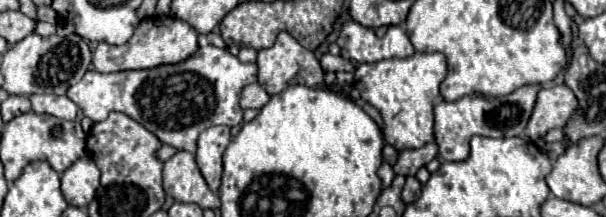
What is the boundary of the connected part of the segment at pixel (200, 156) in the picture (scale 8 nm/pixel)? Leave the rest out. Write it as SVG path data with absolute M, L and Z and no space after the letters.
M224 125L208 127L200 133L198 149L196 149L196 161L198 167L208 183L208 187L216 193L220 187L222 177L222 153L230 143L230 129Z

